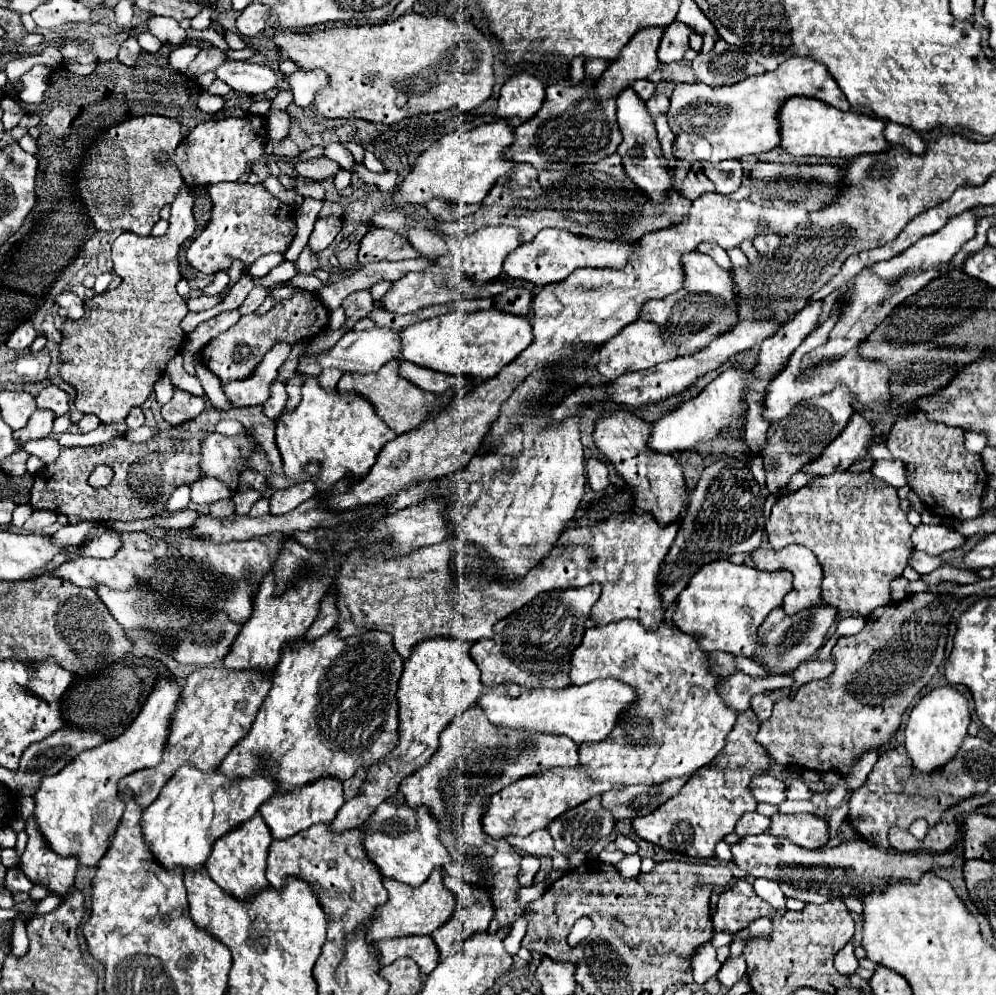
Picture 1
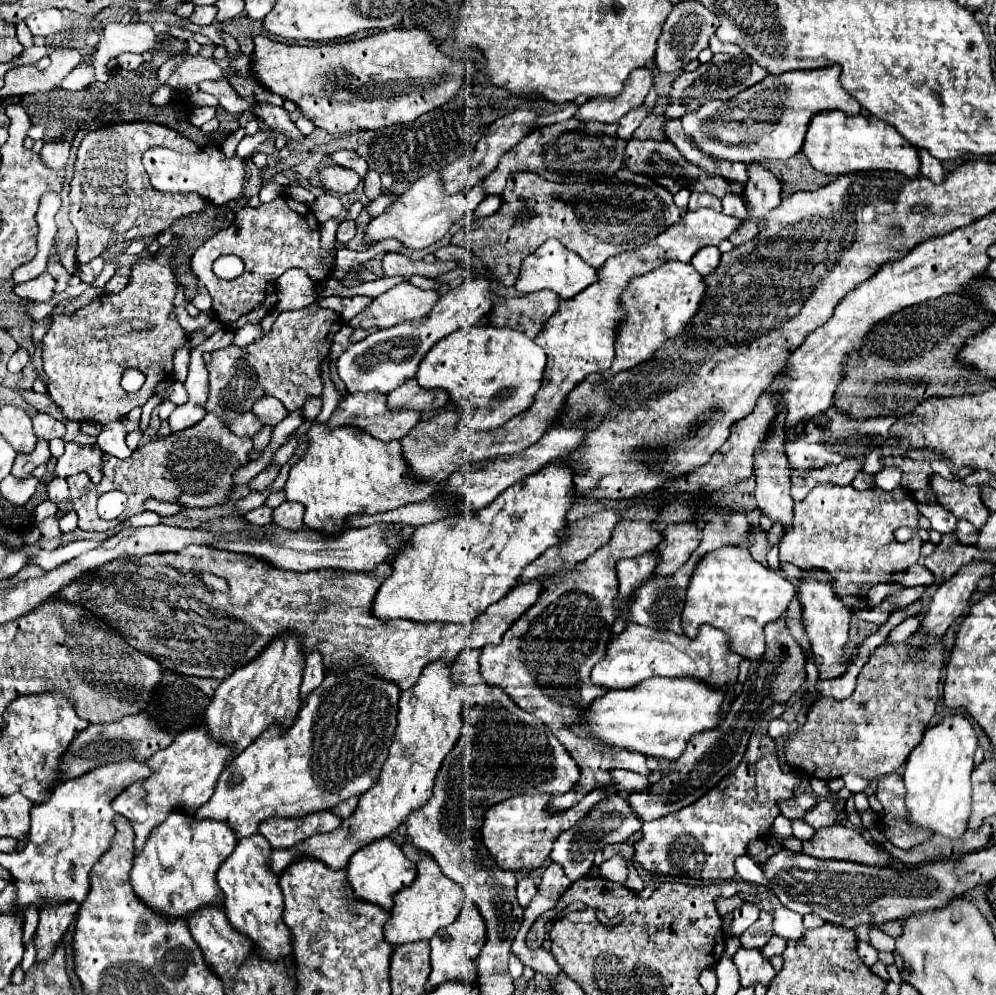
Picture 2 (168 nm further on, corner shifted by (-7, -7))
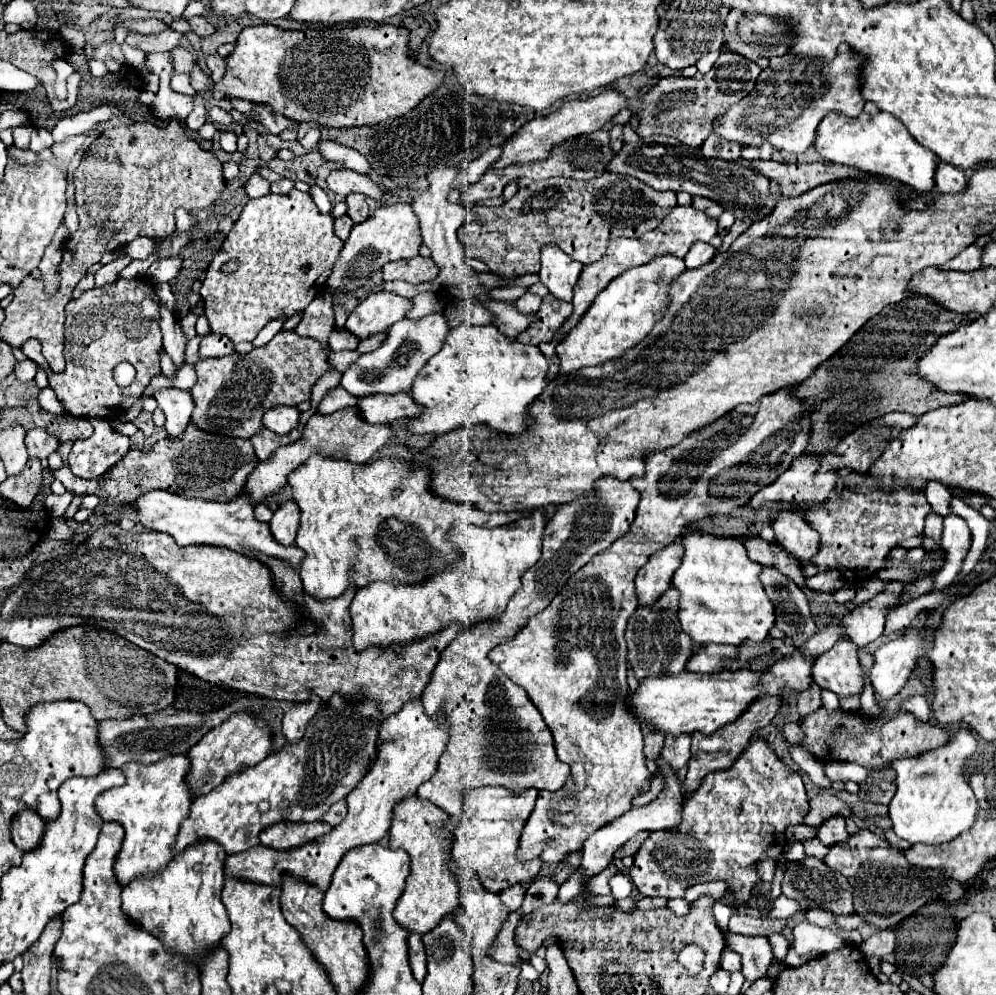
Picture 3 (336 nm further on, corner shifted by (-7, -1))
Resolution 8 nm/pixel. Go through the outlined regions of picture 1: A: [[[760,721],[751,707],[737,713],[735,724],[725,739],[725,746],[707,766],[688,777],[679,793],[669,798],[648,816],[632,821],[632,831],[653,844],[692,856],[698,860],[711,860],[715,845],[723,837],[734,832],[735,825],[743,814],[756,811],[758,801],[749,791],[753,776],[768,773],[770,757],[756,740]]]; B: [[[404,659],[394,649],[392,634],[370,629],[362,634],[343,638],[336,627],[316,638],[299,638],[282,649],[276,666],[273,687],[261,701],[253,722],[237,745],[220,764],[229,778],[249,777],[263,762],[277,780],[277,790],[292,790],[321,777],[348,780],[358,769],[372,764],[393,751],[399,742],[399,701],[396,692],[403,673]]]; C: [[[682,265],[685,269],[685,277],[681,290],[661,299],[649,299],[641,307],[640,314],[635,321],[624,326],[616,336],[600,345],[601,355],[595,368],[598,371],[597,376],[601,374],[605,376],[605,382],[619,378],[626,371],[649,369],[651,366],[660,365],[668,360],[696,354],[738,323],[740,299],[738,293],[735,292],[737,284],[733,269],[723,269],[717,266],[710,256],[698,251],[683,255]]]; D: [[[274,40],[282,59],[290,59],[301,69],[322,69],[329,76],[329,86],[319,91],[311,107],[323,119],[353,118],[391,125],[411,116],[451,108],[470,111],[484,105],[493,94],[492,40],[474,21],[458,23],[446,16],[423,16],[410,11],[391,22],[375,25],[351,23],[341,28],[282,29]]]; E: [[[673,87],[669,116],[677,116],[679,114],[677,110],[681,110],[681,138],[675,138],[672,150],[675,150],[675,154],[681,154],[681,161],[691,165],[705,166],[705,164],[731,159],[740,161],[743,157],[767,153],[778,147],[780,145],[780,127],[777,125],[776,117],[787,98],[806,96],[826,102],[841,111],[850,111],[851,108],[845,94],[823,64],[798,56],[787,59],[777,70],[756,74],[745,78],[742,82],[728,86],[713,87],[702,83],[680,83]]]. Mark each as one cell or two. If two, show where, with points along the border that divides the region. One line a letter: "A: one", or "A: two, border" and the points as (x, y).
A: one
B: one
C: one
D: one
E: one

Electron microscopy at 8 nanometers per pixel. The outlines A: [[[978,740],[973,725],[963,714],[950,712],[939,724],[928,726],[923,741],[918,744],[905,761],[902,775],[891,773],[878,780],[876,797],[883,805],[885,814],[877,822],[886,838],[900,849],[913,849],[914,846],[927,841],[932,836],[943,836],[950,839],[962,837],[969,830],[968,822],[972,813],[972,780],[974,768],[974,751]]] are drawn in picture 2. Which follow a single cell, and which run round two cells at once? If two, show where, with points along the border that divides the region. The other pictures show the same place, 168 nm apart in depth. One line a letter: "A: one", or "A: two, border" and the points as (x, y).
A: two, border (901, 775), (904, 788), (904, 819), (916, 830), (928, 831), (933, 835)

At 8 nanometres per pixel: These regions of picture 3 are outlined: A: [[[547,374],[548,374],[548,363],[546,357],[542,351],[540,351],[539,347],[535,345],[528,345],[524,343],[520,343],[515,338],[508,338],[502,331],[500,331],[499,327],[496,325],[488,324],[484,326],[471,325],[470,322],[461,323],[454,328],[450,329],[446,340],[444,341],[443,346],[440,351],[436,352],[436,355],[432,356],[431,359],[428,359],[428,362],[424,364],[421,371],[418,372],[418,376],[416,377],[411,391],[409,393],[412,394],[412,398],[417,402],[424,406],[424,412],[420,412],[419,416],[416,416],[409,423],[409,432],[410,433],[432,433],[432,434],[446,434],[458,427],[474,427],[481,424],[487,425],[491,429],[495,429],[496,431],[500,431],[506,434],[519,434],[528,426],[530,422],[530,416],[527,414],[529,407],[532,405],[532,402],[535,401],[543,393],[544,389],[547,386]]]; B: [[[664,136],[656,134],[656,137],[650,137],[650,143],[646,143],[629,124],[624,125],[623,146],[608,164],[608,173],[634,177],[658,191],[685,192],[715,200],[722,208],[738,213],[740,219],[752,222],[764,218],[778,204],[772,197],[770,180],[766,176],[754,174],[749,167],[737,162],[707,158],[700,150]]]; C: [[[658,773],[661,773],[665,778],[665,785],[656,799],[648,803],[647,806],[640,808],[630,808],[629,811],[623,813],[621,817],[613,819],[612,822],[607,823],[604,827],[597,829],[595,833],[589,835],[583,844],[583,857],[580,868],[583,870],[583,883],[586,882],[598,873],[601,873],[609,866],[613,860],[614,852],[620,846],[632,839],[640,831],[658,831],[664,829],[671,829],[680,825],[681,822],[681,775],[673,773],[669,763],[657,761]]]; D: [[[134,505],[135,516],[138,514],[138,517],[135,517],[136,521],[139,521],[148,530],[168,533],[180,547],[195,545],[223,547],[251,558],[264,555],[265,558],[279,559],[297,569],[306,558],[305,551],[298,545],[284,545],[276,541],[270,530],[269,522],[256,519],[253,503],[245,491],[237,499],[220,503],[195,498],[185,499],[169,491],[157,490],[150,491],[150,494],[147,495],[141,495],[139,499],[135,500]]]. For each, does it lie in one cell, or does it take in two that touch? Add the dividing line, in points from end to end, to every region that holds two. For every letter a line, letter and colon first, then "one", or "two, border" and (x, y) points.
A: one
B: one
C: one
D: one

